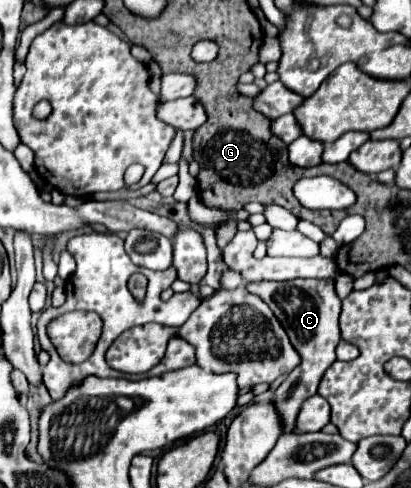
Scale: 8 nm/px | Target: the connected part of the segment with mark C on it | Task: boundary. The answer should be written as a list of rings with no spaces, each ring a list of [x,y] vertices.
[[[289,280],[289,282],[255,282],[245,286],[251,294],[257,294],[269,304],[273,314],[281,320],[291,344],[301,354],[301,364],[285,378],[285,382],[275,390],[275,406],[283,418],[285,430],[295,428],[295,416],[305,398],[317,392],[323,372],[335,362],[335,346],[341,340],[339,334],[339,312],[341,298],[335,292],[333,280]]]

